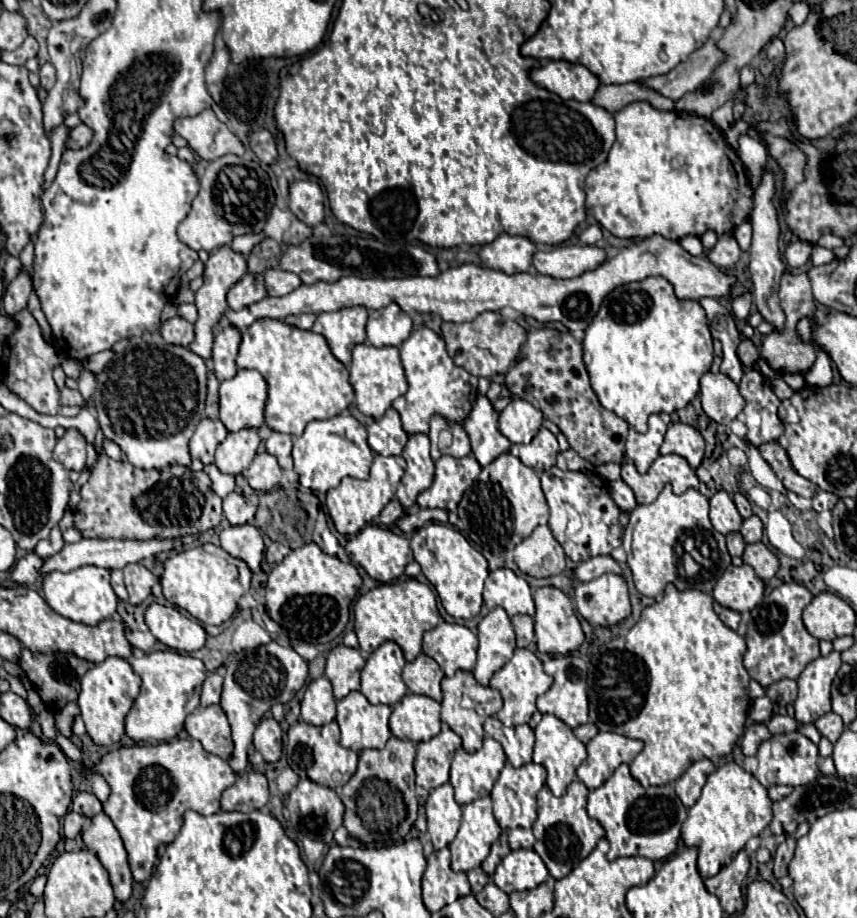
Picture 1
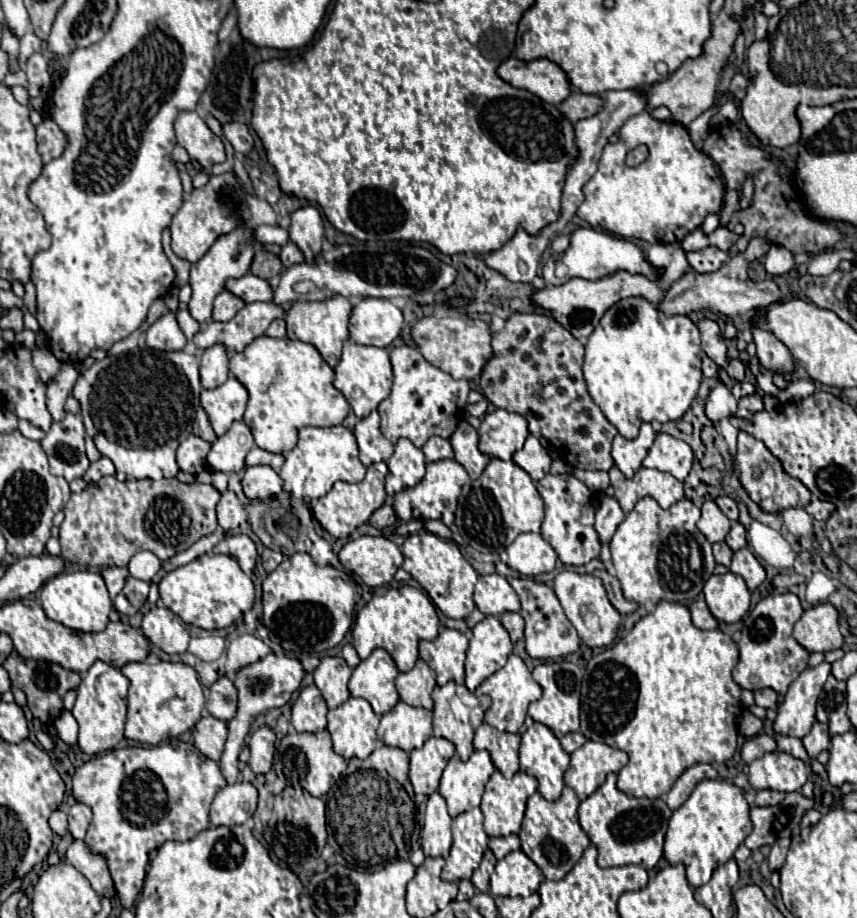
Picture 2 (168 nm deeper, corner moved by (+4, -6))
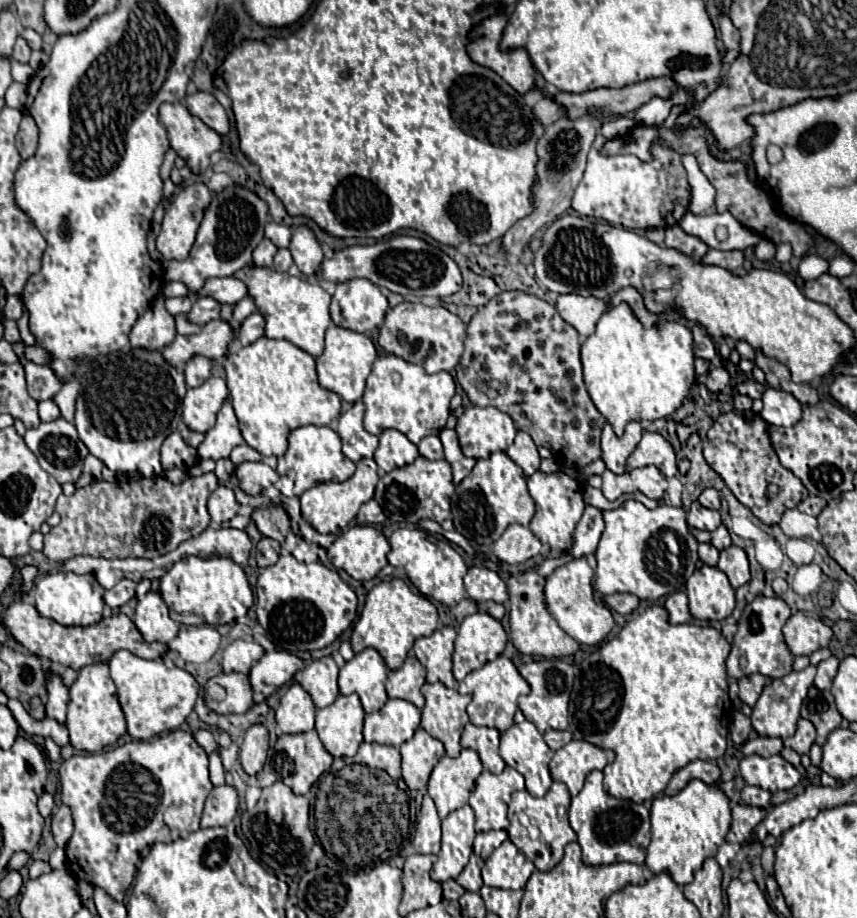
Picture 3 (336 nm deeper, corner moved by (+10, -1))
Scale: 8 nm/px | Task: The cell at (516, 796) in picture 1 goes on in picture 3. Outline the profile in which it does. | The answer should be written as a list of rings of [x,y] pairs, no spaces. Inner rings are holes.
[[[505,768],[501,774],[483,770],[469,798],[469,806],[475,812],[475,830],[507,830],[507,804],[517,790],[525,790],[525,780],[515,768]]]

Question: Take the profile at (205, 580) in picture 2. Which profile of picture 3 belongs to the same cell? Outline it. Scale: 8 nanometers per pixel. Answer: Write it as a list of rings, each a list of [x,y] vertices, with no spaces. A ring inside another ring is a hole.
[[[189,556],[161,576],[161,596],[169,608],[169,616],[179,624],[233,624],[253,606],[253,592],[247,576],[231,558],[213,556],[209,560]]]

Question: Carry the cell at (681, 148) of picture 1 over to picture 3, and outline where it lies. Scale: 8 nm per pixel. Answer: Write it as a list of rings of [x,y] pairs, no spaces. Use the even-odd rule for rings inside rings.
[[[599,134],[589,150],[587,168],[573,194],[571,206],[583,216],[603,218],[613,226],[629,230],[667,228],[679,224],[691,200],[691,188],[681,156],[671,148],[653,146],[653,160],[641,162],[637,156],[603,156],[599,154],[603,144],[605,138]]]

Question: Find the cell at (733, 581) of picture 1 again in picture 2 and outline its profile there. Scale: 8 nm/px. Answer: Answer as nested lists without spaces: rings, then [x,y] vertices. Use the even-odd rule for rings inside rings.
[[[731,571],[725,575],[711,575],[703,593],[713,617],[723,623],[737,623],[751,605],[751,593],[743,577]]]

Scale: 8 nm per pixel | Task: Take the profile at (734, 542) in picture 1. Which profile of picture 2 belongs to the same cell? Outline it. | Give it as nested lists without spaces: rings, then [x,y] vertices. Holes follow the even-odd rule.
[[[721,541],[721,543],[715,543],[713,545],[713,555],[715,555],[715,561],[717,563],[721,563],[721,565],[731,565],[731,559],[733,559],[733,551],[731,551],[731,547],[725,543],[725,541]]]

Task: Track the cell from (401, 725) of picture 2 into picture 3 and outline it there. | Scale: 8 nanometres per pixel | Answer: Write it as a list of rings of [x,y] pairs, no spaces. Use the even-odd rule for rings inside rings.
[[[387,700],[379,712],[365,716],[365,742],[391,744],[399,748],[409,740],[421,722],[421,710],[405,700]]]

